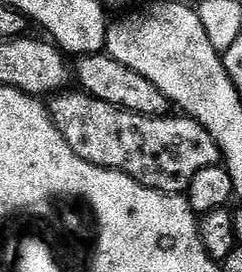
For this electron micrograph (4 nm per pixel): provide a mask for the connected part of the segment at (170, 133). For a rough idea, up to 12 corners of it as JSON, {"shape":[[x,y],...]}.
{"shape":[[73,89],[48,99],[91,164],[164,194],[222,161],[194,118]]}

